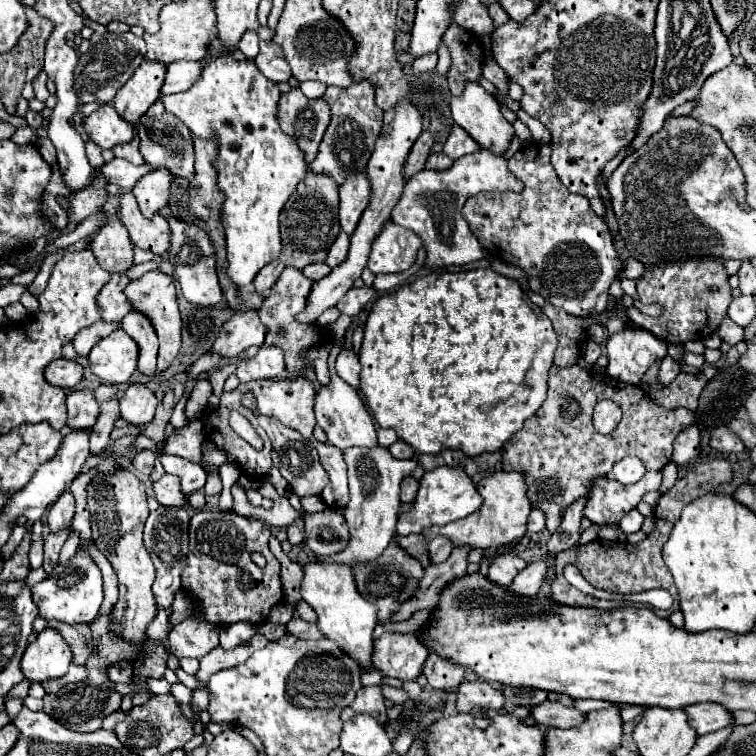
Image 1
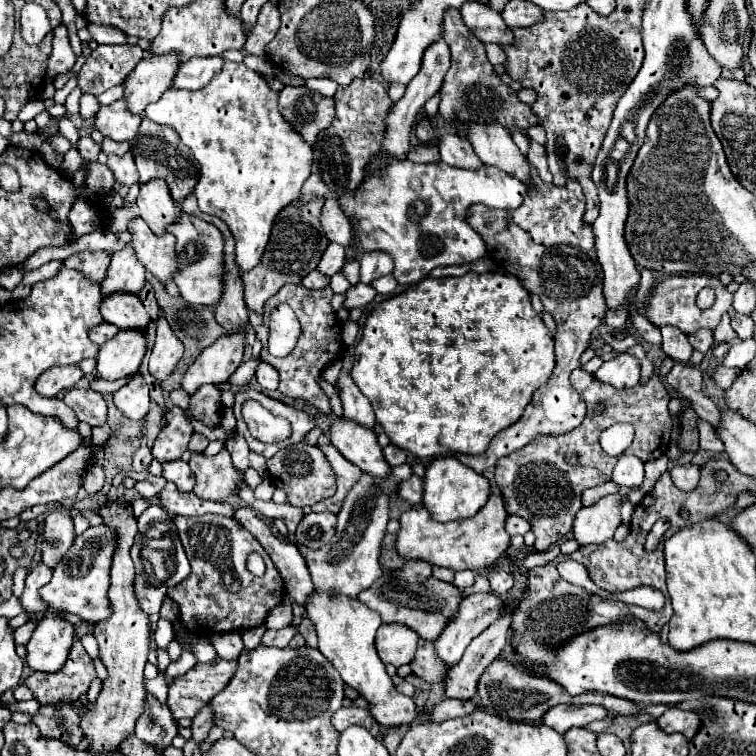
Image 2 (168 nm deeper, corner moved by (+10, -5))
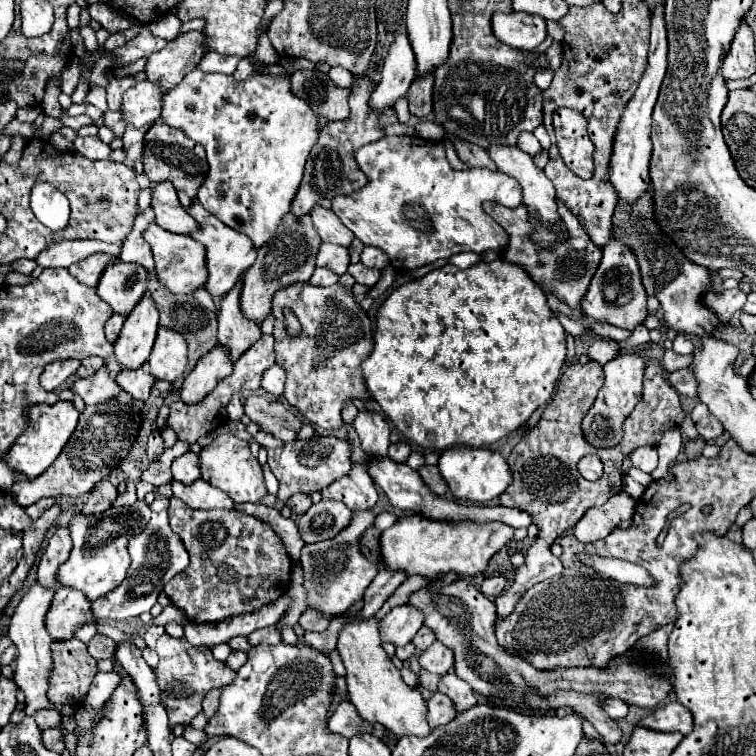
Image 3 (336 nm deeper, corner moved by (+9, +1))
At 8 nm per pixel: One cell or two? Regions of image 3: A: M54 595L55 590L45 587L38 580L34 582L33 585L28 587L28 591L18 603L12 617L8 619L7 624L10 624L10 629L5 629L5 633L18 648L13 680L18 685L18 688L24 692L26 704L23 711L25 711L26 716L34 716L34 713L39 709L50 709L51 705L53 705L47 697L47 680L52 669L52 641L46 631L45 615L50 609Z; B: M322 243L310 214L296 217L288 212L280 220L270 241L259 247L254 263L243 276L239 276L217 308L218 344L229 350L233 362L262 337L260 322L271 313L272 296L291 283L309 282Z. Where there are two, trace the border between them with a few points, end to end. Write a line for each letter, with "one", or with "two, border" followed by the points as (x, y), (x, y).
A: one
B: two, border (243, 276), (240, 307), (246, 316), (259, 323)

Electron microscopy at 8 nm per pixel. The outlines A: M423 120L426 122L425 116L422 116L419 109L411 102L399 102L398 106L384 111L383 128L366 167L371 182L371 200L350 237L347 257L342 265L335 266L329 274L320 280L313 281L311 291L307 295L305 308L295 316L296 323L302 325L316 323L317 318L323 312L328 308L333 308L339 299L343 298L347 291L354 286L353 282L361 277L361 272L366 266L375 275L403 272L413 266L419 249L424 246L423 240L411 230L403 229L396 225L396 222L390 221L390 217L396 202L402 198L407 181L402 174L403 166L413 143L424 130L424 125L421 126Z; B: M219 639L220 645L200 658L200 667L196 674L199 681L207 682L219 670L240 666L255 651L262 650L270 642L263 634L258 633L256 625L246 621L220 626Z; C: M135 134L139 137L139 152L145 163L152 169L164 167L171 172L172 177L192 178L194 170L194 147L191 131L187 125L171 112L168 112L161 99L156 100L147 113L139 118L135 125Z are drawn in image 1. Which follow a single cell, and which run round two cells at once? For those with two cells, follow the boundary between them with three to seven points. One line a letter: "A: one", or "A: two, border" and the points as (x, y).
A: two, border (389, 220), (382, 225), (378, 234), (373, 239), (367, 255), (366, 265)
B: two, border (258, 633), (229, 649), (219, 645)
C: one

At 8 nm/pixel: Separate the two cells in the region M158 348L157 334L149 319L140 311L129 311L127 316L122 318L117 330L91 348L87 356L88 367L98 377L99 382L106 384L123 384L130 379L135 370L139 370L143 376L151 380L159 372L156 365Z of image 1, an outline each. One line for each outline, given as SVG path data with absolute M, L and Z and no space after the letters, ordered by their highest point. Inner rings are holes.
M129 311L119 327L135 340L139 348L137 369L151 380L159 372L156 365L159 343L151 322L140 311Z
M118 326L117 330L91 348L87 356L88 367L99 382L123 384L138 370L138 350L135 340Z

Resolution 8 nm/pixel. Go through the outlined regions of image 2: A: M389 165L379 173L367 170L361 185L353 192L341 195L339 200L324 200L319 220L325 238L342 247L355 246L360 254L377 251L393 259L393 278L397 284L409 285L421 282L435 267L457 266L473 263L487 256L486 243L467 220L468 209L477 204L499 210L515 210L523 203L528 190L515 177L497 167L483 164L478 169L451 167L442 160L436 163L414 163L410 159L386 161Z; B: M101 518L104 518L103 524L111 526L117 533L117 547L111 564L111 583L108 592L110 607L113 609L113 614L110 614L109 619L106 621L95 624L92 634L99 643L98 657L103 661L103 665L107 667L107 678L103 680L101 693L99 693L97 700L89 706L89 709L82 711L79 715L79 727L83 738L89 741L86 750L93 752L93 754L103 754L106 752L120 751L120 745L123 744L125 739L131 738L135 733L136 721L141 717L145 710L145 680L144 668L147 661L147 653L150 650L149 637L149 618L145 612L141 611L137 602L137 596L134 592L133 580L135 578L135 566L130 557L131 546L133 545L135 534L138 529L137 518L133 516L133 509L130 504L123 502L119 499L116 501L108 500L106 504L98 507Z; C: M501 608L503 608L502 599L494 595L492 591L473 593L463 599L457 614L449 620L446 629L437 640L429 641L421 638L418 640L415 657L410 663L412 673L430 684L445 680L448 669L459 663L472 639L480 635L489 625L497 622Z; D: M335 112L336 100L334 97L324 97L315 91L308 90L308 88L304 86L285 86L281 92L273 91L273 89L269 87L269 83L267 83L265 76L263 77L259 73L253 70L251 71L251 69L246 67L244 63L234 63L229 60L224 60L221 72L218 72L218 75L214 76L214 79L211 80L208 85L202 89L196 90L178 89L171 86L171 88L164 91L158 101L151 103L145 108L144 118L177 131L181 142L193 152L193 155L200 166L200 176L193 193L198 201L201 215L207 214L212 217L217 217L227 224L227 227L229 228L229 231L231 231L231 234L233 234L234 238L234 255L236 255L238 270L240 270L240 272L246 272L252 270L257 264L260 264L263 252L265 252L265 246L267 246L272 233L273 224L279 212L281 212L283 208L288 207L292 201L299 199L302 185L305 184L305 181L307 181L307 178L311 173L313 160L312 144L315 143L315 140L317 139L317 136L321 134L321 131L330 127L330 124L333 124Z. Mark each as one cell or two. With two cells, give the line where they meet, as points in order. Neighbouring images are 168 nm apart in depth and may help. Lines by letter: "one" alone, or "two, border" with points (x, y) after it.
A: two, border (338, 200), (340, 208), (351, 225), (353, 232), (352, 243)
B: one
C: two, border (434, 641), (434, 652), (447, 670)
D: two, border (279, 92), (277, 106), (281, 114), (304, 140), (311, 144)

